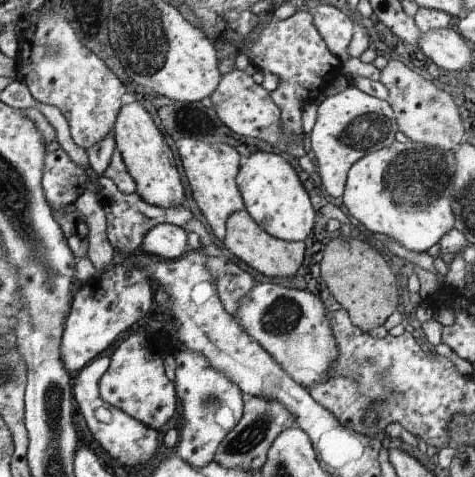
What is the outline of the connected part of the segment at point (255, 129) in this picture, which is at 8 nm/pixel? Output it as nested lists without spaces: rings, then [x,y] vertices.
[[[233,70],[225,74],[220,85],[210,95],[213,107],[223,123],[234,131],[236,135],[243,137],[257,137],[263,139],[272,146],[276,146],[279,151],[286,151],[287,144],[291,144],[293,139],[283,139],[281,129],[279,129],[279,107],[275,105],[271,95],[267,93],[265,87],[257,85],[253,78],[242,70]]]

